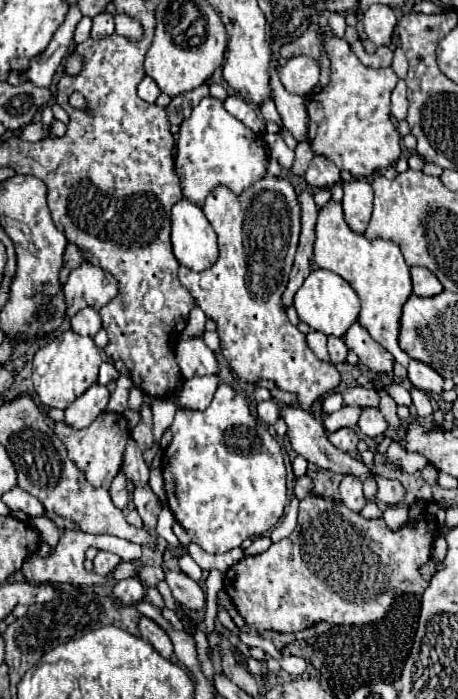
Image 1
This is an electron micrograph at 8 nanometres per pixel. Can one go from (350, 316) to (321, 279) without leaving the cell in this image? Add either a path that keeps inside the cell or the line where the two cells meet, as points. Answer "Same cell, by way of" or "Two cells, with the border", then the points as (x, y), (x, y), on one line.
Same cell, by way of (337, 296)

